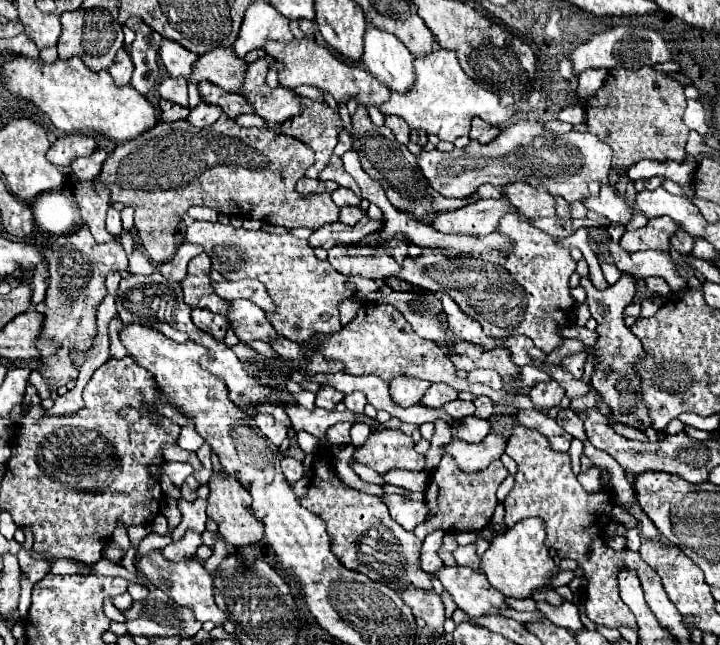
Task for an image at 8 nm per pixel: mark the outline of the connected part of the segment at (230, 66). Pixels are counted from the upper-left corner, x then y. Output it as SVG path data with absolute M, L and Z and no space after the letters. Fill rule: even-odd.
M214 48L198 56L198 60L192 64L188 86L194 88L200 80L208 80L220 86L222 90L232 92L240 88L244 70L246 70L246 62L242 58L236 58L232 48Z

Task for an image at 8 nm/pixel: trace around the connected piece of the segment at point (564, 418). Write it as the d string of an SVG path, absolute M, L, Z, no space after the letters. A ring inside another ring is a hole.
M568 408L568 410L562 410L560 414L558 414L558 418L556 418L556 422L564 428L564 430L570 430L572 432L572 436L574 438L578 438L578 440L586 440L586 434L584 434L584 426L580 424L580 420L576 418L576 414Z

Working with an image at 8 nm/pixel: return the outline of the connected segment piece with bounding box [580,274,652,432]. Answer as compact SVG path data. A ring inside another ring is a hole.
M622 274L622 278L614 284L608 286L606 290L596 290L590 280L584 276L580 286L586 290L588 298L588 310L592 314L592 318L598 322L598 342L594 346L594 354L596 354L596 364L594 364L594 374L592 374L592 388L600 394L600 398L604 400L604 404L610 406L610 412L614 418L608 418L608 424L624 424L636 430L646 430L648 426L652 426L652 420L648 416L648 406L642 400L642 380L634 370L634 364L638 360L644 358L644 348L640 344L640 340L630 332L630 328L624 324L624 308L632 304L634 296L636 296L636 278L630 274Z

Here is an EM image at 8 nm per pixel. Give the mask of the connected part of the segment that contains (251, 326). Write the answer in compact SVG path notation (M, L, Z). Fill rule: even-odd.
M232 300L226 320L234 334L240 338L240 342L250 340L270 342L274 338L280 338L276 330L272 330L272 324L266 320L264 310L260 310L256 304L248 300Z

